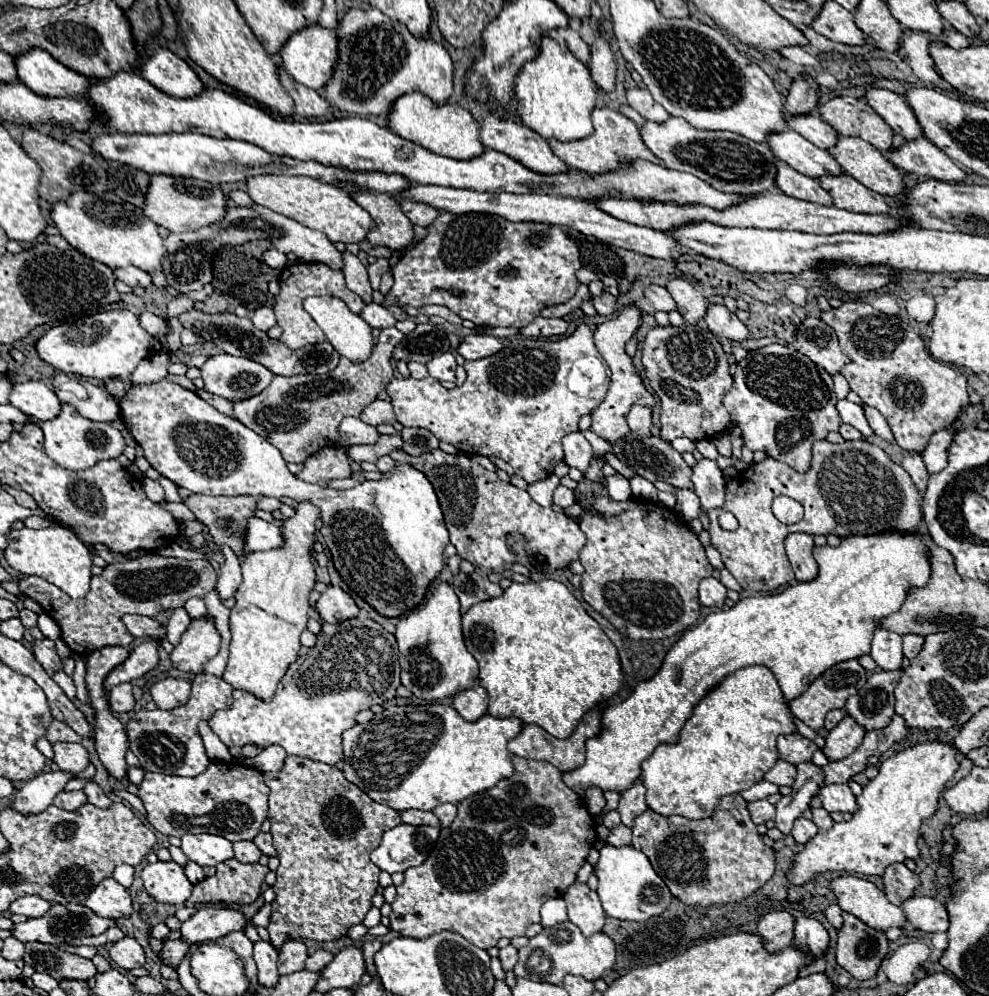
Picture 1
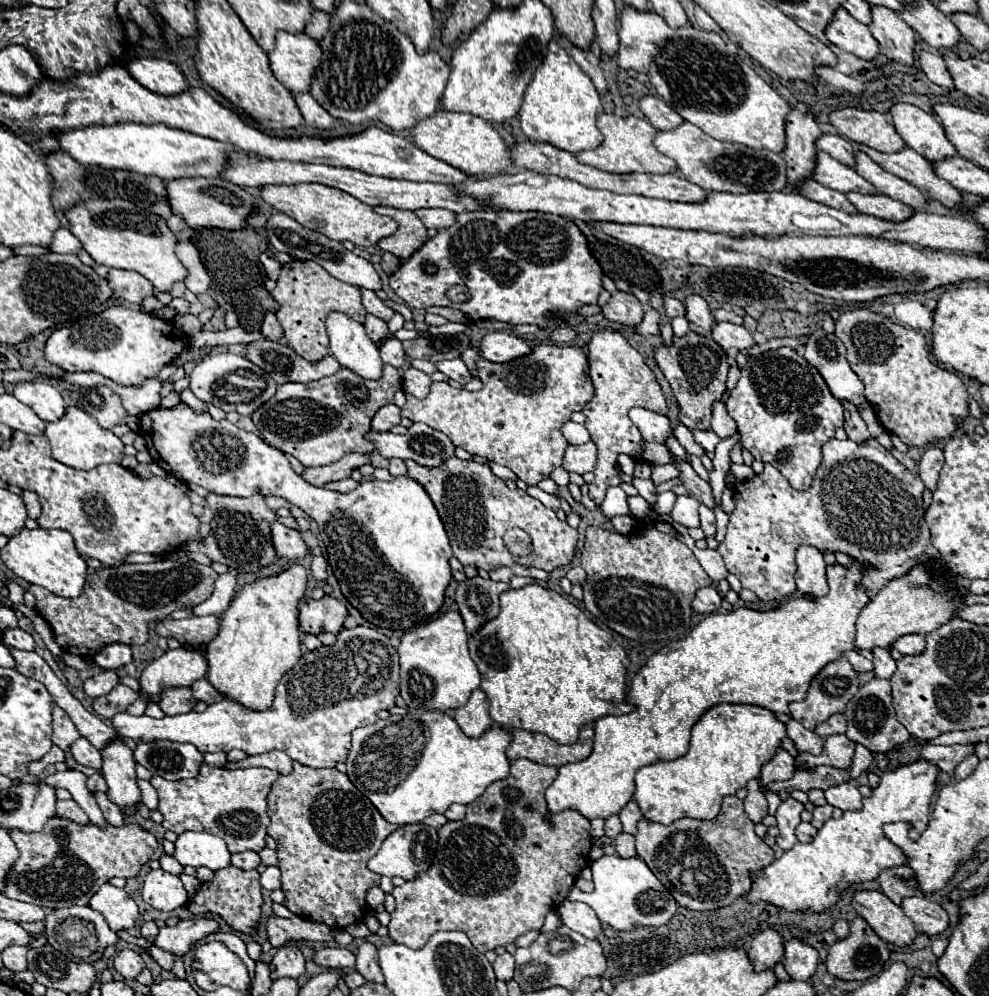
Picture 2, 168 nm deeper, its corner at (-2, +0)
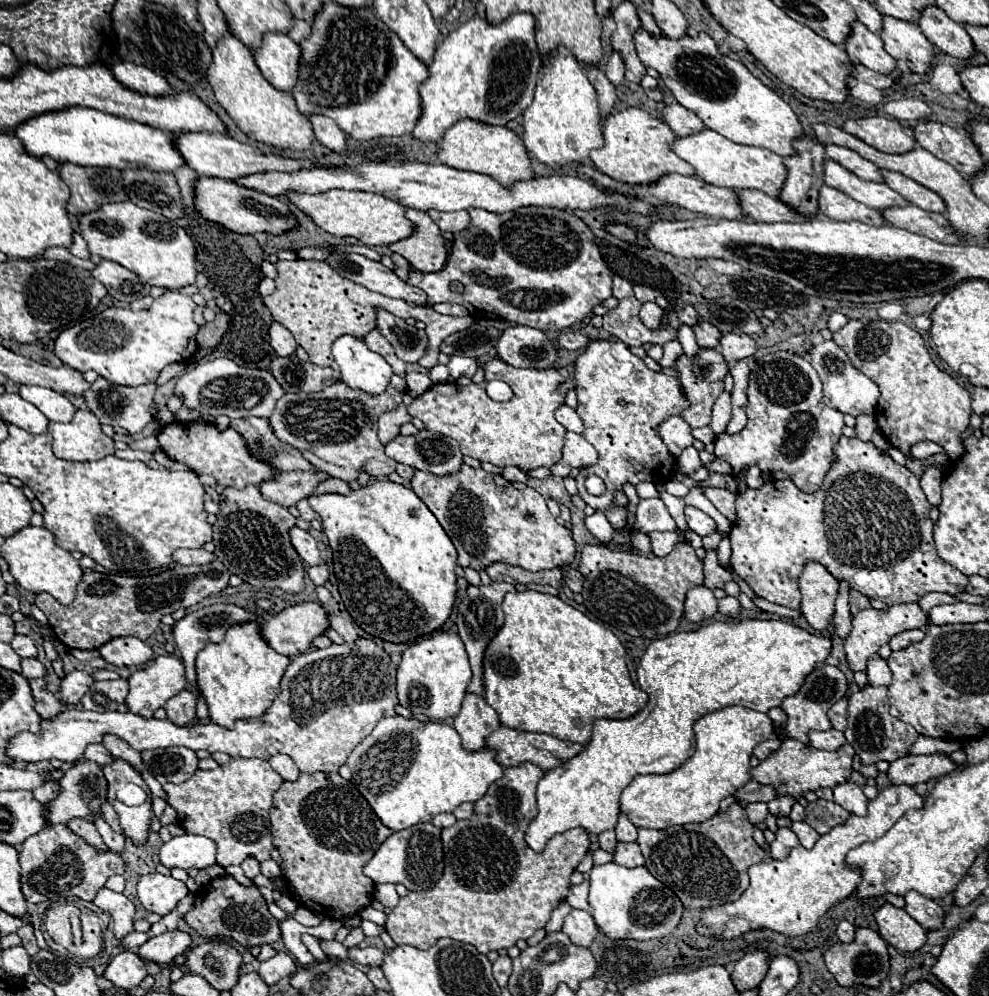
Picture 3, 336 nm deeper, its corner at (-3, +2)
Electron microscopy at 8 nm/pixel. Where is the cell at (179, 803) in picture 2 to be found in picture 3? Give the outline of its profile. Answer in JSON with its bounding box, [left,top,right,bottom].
[164,758,282,866]

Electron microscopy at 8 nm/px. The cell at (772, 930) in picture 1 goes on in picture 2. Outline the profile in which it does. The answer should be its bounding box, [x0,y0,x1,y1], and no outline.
[749,928,783,972]

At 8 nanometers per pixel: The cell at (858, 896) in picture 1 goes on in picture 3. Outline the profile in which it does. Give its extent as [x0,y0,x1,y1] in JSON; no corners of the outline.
[874,904,926,952]

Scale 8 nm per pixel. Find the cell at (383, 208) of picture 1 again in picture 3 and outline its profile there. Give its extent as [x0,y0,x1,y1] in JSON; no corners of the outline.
[388,208,448,272]

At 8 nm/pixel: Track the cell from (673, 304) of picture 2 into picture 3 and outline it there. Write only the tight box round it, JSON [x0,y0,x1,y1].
[680,306,698,326]

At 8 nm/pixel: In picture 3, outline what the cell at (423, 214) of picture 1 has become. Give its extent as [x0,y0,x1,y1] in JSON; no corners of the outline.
[428,210,470,232]

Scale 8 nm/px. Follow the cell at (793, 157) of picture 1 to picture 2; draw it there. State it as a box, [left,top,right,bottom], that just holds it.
[811,152,875,194]

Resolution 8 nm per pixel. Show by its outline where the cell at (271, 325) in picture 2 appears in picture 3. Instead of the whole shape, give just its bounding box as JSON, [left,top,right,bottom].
[270,322,298,356]

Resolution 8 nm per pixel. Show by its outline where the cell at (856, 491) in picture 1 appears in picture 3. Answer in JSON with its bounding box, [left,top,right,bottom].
[728,436,968,608]

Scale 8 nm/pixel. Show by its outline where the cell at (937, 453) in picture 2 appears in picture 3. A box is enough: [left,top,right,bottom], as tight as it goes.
[920,466,942,508]

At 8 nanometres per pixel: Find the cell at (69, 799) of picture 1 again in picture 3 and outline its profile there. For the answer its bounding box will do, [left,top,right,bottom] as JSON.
[68,820,108,852]

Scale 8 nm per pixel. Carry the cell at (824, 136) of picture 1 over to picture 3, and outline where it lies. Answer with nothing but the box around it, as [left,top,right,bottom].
[826,146,884,182]

